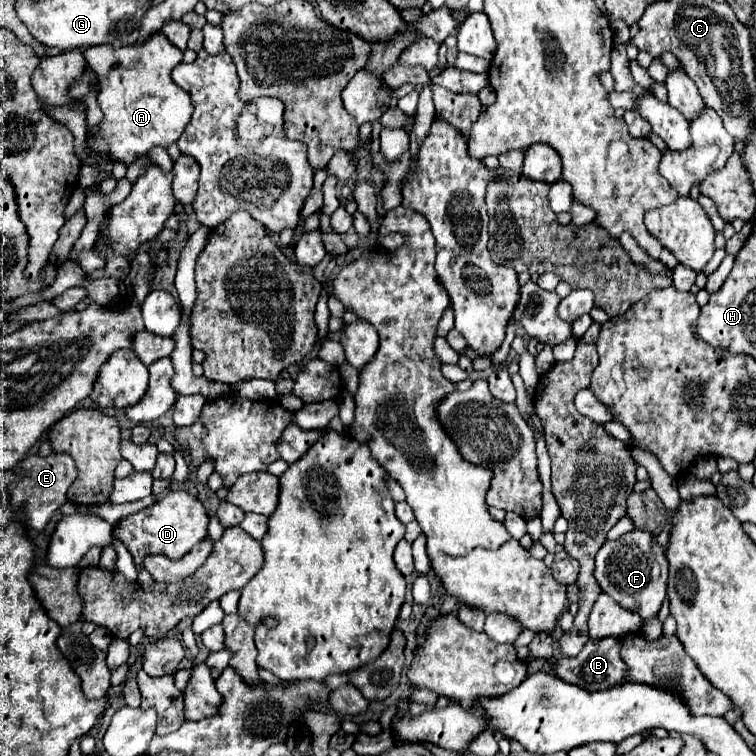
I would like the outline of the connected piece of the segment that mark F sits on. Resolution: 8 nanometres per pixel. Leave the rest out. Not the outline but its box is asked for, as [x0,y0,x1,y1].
[594,531,668,621]

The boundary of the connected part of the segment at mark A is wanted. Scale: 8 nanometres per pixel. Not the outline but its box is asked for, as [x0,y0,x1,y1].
[84,31,194,163]

